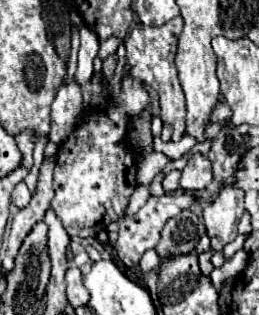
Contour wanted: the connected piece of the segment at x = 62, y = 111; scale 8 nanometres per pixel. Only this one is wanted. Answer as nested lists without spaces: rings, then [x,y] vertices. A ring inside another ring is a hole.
[[[72,78],[70,82],[60,84],[56,98],[52,102],[52,124],[50,124],[50,142],[58,144],[68,138],[68,134],[74,128],[76,116],[84,110],[82,102],[82,88],[80,84]]]

